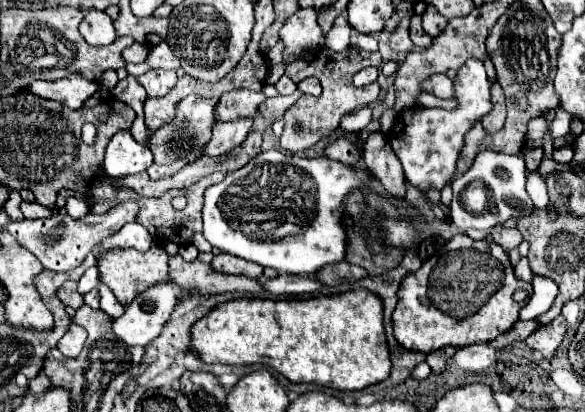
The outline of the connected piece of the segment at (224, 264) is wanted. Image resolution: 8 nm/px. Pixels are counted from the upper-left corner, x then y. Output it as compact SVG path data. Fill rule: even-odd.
M218 254L212 260L212 268L222 274L234 274L234 276L248 276L248 278L260 278L262 276L262 266L230 256L230 254Z

